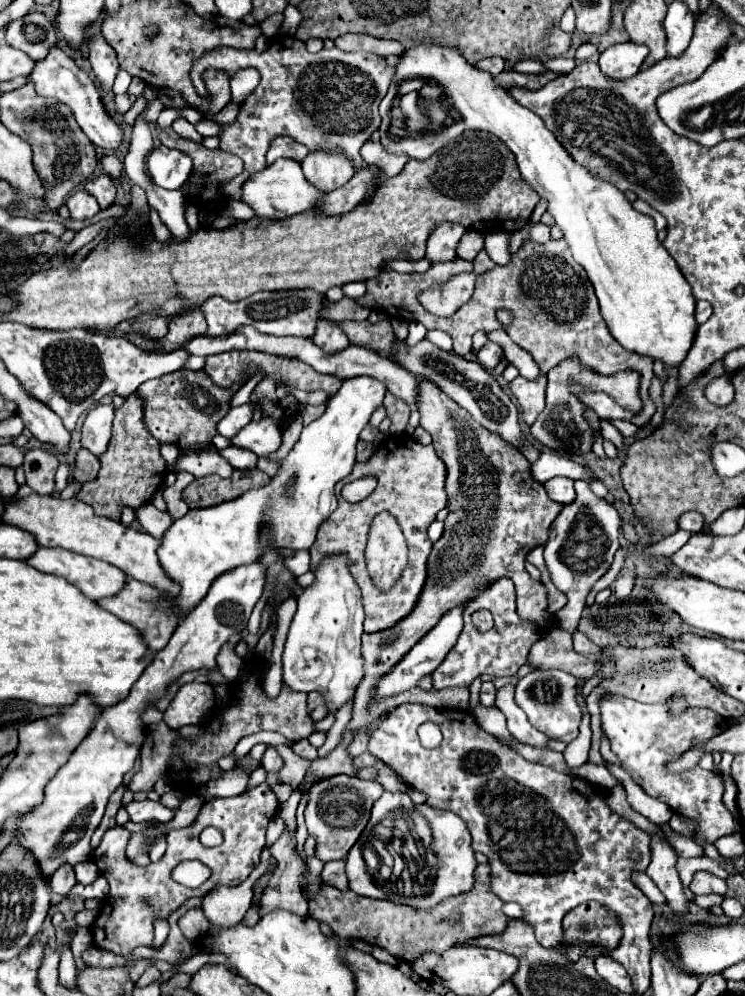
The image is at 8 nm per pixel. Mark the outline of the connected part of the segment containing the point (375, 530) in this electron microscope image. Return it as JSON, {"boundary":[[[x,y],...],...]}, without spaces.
{"boundary":[[[389,513],[375,517],[369,531],[365,559],[373,583],[383,591],[389,591],[405,569],[407,543],[397,521]]]}

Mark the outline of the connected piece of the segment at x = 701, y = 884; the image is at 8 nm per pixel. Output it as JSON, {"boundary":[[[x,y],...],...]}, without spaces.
{"boundary":[[[699,871],[689,889],[695,895],[709,895],[709,893],[725,893],[727,885],[723,879],[717,879],[715,875],[711,875],[707,871]]]}

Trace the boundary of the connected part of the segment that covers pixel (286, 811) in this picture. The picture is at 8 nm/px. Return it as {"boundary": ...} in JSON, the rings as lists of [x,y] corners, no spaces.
{"boundary":[[[300,788],[293,791],[289,799],[280,805],[278,811],[278,816],[283,819],[290,829],[294,829],[296,826],[296,810],[301,799],[301,792]]]}

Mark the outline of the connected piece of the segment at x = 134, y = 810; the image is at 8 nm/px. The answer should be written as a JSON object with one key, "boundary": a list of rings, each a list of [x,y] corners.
{"boundary":[[[131,801],[127,807],[127,813],[131,821],[155,821],[155,823],[169,823],[175,817],[173,809],[163,807],[161,803],[155,801]]]}

